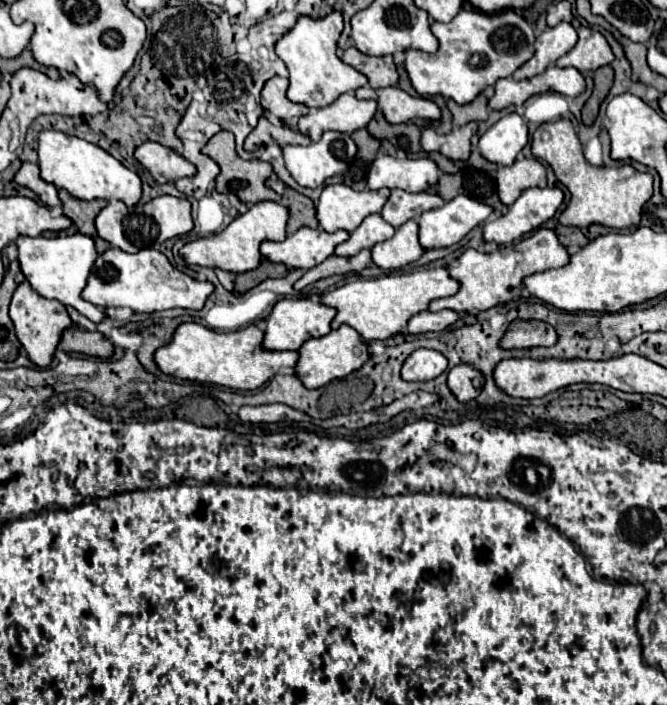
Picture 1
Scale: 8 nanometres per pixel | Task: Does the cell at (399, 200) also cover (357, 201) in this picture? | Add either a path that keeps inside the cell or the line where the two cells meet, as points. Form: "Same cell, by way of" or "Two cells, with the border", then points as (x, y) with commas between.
Two cells, with the border (381, 213), (381, 210), (383, 209), (385, 202), (387, 202), (387, 200), (389, 199), (390, 191)

